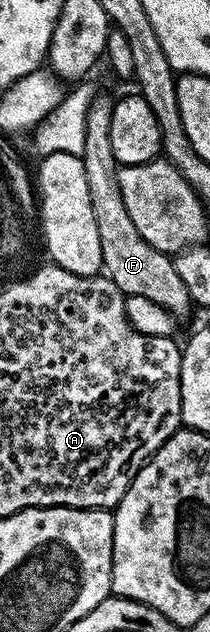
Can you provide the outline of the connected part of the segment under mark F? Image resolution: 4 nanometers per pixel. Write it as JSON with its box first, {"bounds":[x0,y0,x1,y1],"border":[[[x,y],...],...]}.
{"bounds":[81,96,193,319],"border":[[[96,96],[87,112],[85,147],[81,154],[85,167],[85,183],[89,183],[89,203],[93,203],[93,219],[97,219],[97,239],[101,239],[102,272],[127,297],[142,295],[144,299],[153,299],[153,303],[168,309],[172,317],[182,319],[193,309],[193,302],[189,291],[185,291],[185,283],[181,283],[181,275],[177,275],[174,260],[168,254],[157,251],[157,247],[145,243],[145,239],[141,239],[141,231],[137,231],[129,210],[125,208],[125,199],[121,199],[121,166],[113,155],[113,139],[109,139],[112,119],[112,102]]]}

